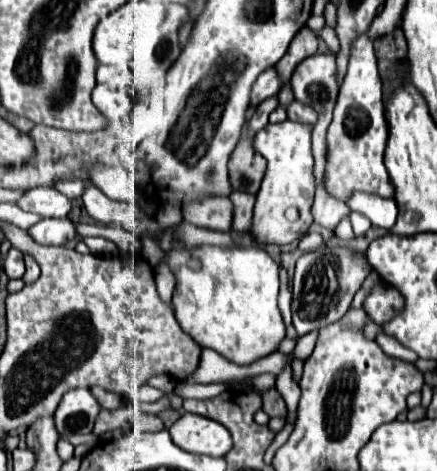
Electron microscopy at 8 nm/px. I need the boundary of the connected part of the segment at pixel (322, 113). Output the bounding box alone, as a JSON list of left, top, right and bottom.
[291,54,337,184]

